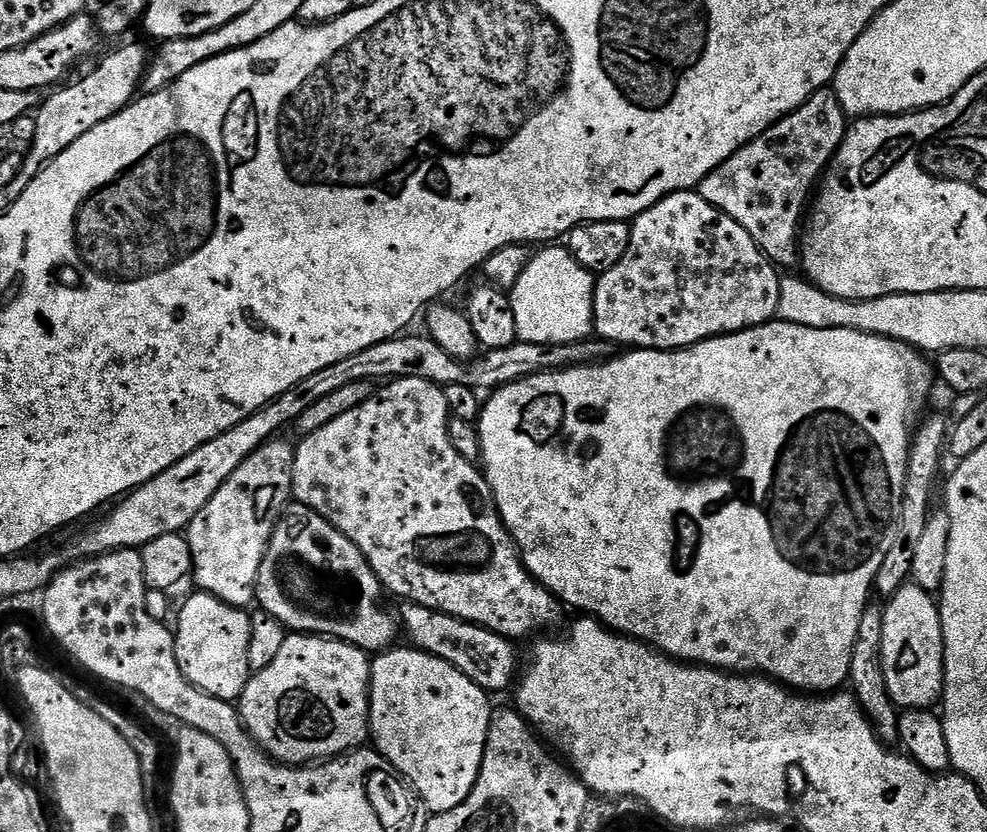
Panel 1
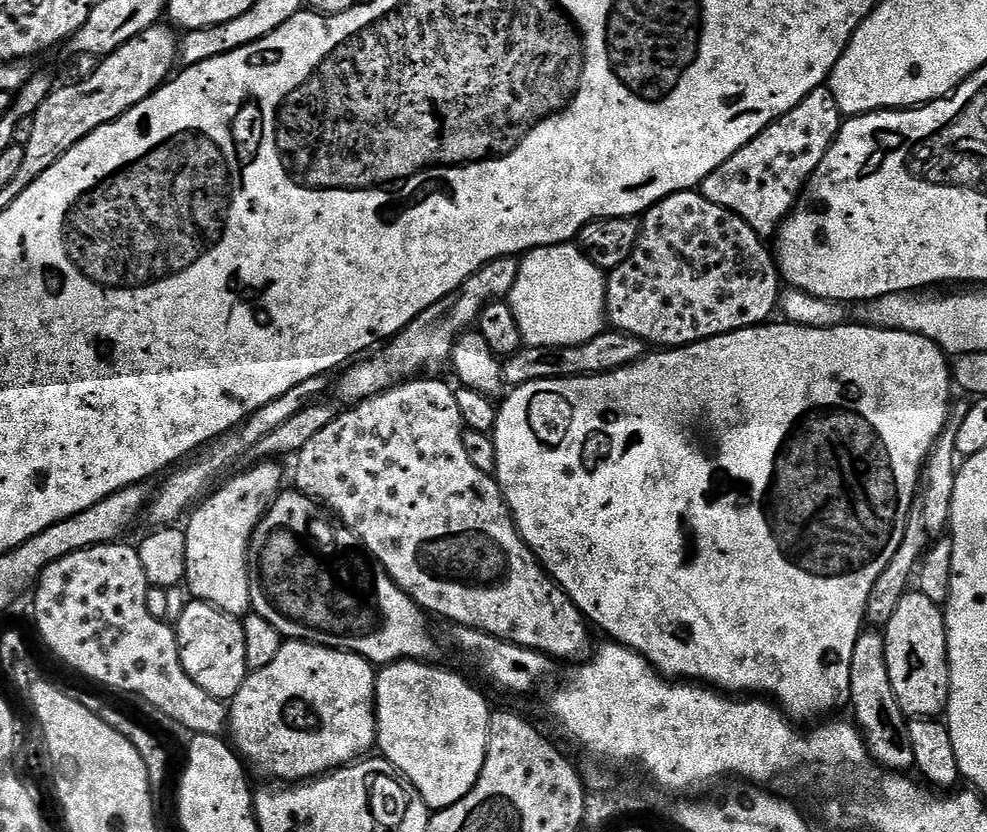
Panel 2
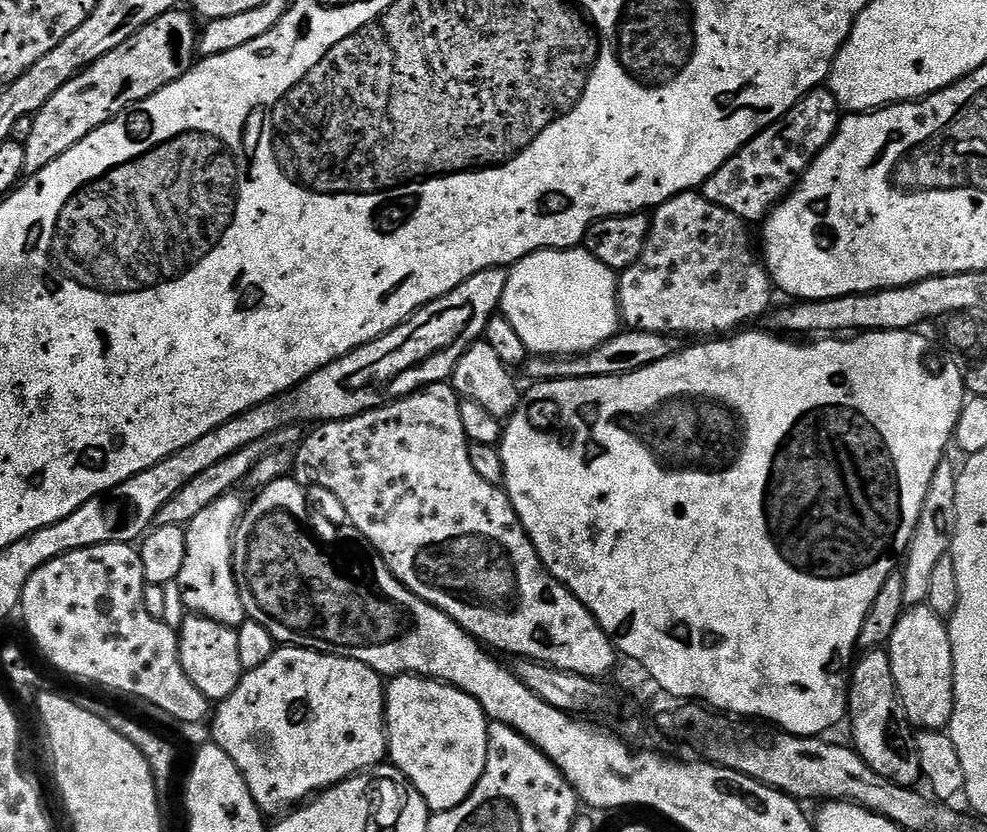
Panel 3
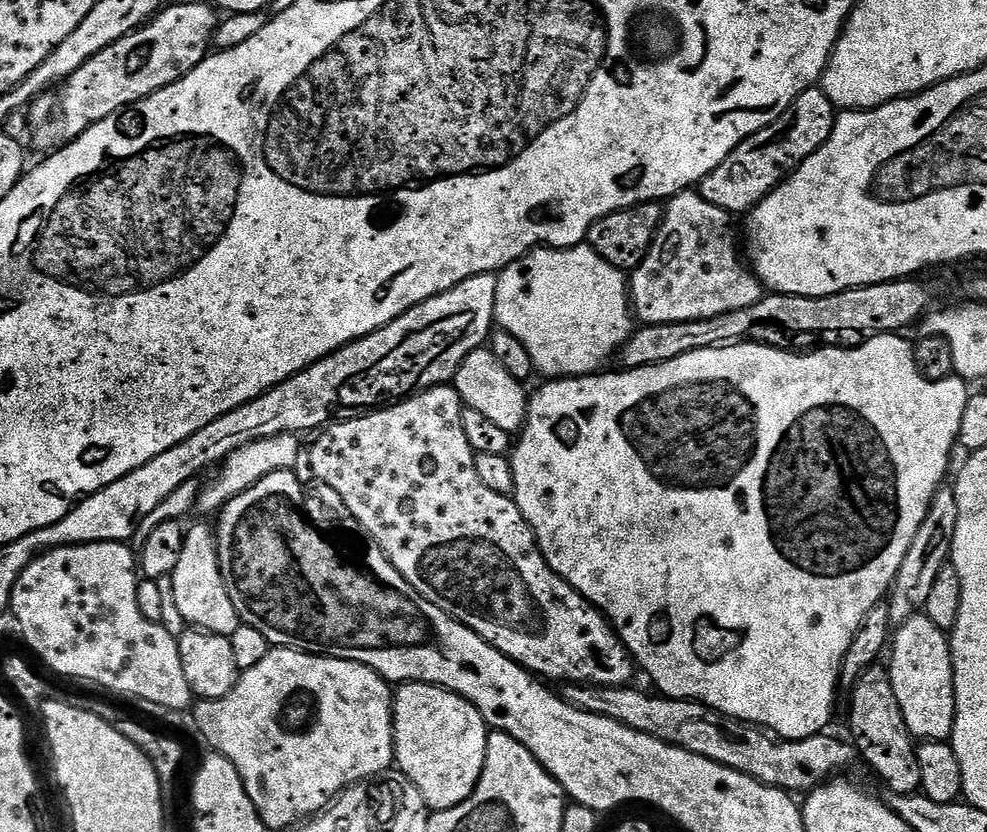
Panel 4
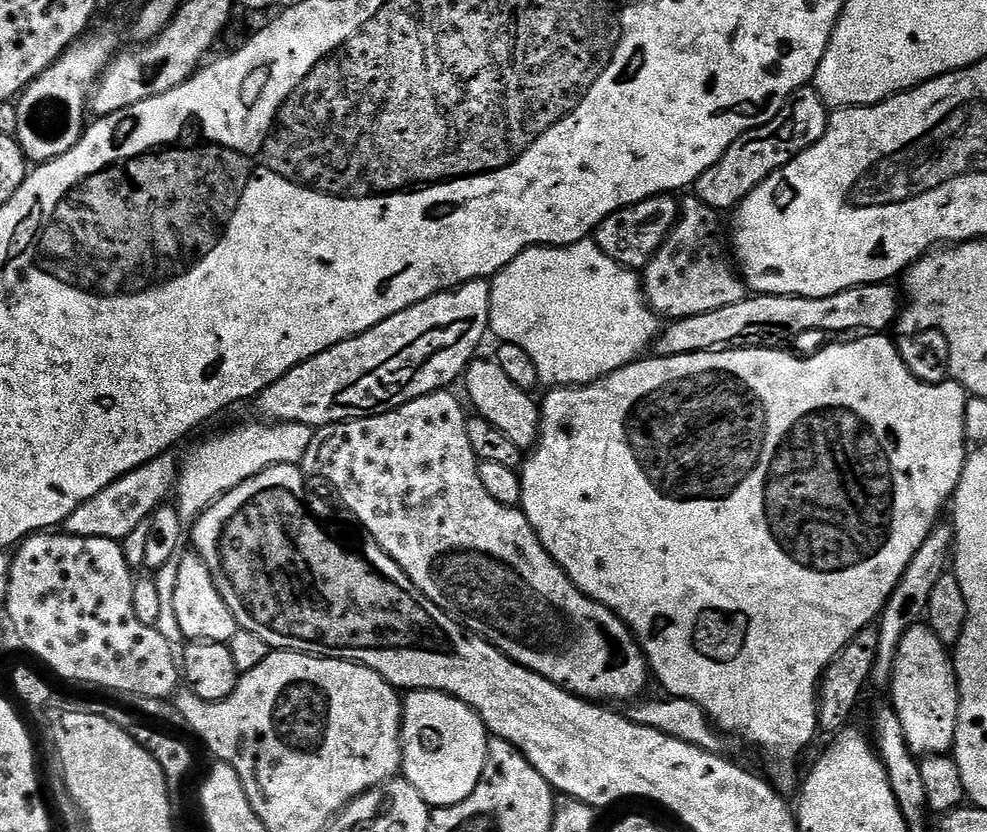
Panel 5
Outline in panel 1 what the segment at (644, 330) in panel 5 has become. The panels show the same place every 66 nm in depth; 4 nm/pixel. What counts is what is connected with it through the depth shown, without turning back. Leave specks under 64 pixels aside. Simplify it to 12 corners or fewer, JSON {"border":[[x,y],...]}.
{"border":[[544,246],[510,289],[518,337],[593,335],[596,280]]}

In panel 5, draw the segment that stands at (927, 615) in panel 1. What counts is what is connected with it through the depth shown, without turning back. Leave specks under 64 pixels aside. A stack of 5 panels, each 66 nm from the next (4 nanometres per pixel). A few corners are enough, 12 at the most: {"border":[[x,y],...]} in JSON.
{"border":[[927,623],[906,630],[891,707],[917,758],[955,749],[960,691]]}

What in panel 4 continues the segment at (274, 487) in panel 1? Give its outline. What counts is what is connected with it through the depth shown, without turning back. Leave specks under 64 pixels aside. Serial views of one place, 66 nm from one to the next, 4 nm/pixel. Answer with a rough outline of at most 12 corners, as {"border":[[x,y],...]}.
{"border":[[213,529],[184,533],[172,571],[185,625],[232,636],[241,624]]}

